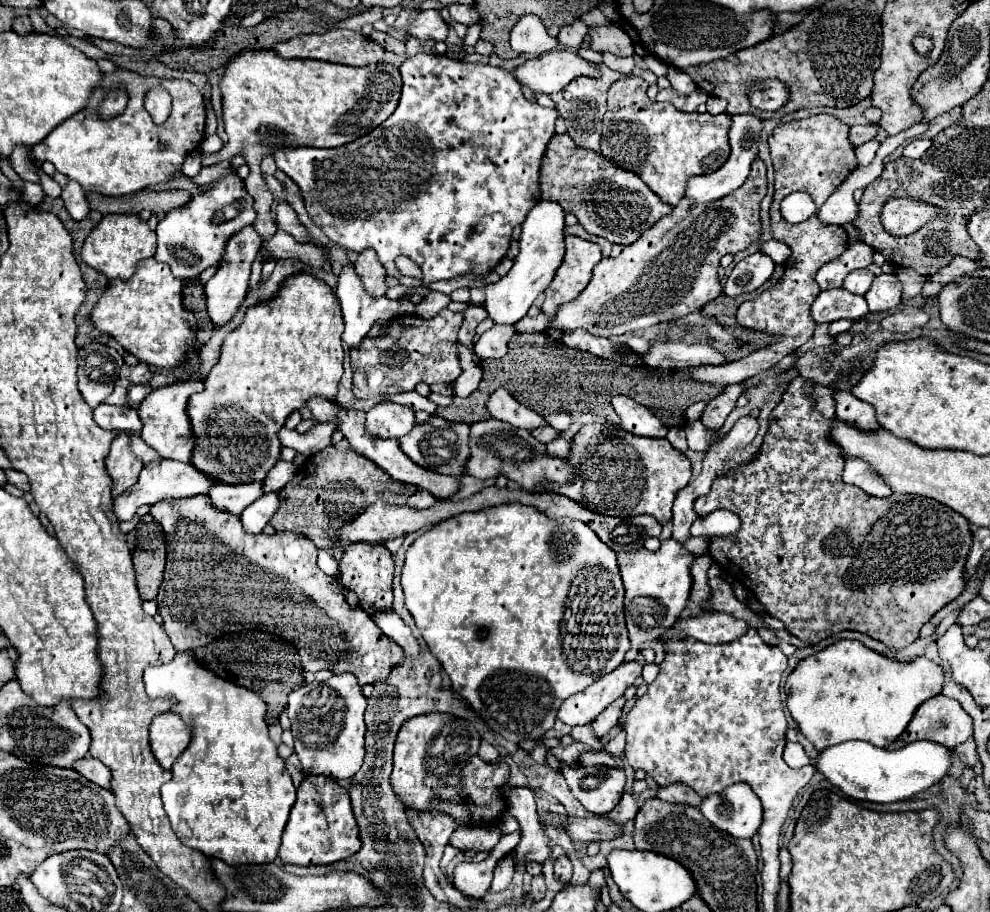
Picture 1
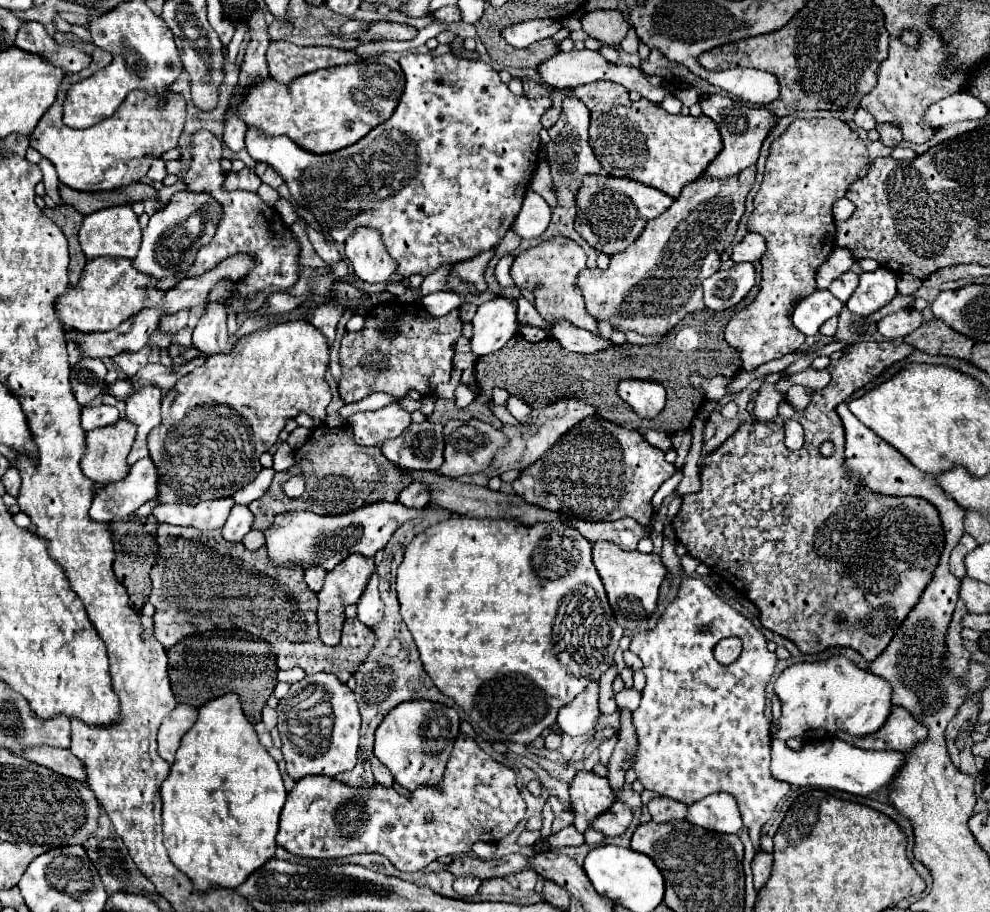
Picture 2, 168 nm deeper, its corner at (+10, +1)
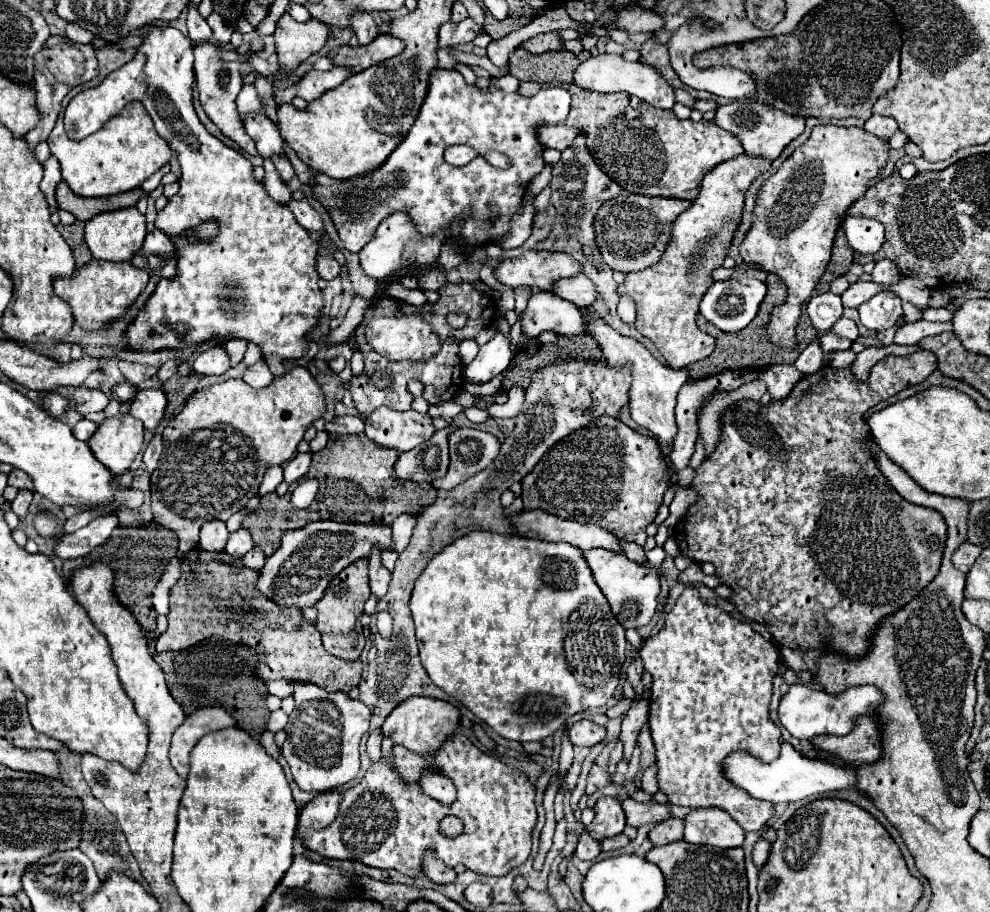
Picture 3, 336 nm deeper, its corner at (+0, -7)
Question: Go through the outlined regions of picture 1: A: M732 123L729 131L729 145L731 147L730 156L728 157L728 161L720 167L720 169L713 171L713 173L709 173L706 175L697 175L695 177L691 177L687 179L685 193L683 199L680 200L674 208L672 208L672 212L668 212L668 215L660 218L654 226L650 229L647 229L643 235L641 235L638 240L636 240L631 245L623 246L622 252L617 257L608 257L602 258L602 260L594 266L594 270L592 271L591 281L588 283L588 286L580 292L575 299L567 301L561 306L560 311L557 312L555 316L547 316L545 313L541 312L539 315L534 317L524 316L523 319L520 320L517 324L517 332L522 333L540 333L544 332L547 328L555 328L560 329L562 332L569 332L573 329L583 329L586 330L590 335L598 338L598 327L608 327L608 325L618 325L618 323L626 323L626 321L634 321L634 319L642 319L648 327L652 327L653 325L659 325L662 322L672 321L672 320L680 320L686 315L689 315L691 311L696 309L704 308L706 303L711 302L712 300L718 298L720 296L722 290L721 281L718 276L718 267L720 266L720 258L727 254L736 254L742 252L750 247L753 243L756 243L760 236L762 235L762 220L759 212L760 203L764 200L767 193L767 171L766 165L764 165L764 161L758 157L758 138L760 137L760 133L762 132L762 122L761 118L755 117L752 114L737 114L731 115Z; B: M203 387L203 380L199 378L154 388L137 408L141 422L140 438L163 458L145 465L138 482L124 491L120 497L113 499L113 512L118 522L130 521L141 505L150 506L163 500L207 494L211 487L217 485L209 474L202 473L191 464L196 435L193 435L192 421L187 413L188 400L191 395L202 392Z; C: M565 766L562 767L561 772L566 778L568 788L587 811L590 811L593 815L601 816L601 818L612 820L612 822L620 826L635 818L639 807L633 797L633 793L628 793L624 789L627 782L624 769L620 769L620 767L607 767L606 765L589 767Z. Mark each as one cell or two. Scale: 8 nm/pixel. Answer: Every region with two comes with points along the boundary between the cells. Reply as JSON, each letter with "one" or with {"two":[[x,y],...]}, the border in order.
{"A":{"two":[[756,155],[746,178],[732,192],[713,202],[693,205],[683,198]]},"B":{"two":[[163,458],[172,458],[190,463]]},"C":{"two":[[625,791],[616,806],[600,815]]}}

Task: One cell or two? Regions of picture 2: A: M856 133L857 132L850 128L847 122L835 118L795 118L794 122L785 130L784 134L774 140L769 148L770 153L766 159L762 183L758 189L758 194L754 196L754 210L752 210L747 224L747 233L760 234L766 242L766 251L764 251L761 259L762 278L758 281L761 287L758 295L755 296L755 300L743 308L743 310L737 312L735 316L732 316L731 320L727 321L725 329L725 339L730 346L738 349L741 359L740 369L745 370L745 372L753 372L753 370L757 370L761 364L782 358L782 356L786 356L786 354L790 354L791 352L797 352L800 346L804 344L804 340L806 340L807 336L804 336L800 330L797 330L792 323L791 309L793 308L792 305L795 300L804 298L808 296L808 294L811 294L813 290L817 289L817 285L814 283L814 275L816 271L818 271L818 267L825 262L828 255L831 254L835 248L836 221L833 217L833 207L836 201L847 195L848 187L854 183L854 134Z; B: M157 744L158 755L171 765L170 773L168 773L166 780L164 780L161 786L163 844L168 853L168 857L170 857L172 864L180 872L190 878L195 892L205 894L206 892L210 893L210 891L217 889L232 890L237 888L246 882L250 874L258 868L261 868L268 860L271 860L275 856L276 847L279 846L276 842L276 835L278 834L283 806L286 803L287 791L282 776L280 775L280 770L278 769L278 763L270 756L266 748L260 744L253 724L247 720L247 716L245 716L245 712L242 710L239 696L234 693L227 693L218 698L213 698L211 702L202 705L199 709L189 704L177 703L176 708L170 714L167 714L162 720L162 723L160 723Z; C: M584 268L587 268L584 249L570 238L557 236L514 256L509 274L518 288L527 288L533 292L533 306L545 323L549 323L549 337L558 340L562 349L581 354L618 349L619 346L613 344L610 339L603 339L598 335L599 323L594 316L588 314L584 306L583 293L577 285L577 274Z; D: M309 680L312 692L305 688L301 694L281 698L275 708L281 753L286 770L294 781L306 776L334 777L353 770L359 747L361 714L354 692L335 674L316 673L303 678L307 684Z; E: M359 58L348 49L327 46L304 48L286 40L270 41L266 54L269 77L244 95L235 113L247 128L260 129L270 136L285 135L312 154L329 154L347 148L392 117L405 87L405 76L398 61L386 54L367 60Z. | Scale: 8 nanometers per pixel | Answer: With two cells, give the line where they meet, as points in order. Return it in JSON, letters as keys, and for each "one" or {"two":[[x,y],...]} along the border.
{"A":"one","B":{"two":[[198,709],[195,722],[181,738],[171,765]]},"C":{"two":[[549,323],[565,318],[598,335]]},"D":"one","E":{"two":[[359,60],[353,63],[310,71],[285,85],[269,77]]}}

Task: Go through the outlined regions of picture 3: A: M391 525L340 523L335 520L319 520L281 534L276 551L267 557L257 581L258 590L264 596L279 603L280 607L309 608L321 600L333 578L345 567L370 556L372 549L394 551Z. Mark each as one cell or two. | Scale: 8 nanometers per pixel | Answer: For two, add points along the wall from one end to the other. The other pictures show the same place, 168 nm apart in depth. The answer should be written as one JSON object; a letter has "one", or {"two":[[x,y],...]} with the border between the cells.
{"A":"one"}

